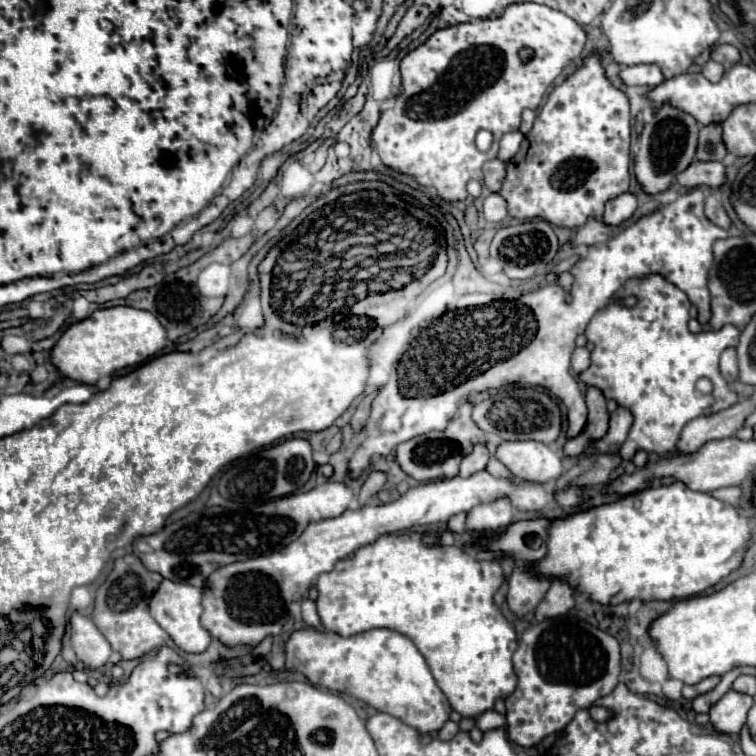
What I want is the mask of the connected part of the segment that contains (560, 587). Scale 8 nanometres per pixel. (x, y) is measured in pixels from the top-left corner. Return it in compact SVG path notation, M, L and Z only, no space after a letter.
M556 578L556 580L552 580L550 590L544 596L544 600L538 604L534 616L536 616L536 620L562 616L562 614L566 614L574 606L574 602L576 602L574 590L564 580Z

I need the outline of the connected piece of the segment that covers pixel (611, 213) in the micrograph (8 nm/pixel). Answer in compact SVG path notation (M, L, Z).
M626 192L614 200L610 200L606 204L606 210L604 210L604 224L608 226L620 226L622 222L626 222L636 210L636 196Z

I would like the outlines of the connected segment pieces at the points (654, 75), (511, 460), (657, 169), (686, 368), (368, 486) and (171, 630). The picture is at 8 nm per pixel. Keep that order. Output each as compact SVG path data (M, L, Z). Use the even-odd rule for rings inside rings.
M638 64L626 66L618 74L626 86L658 86L664 76L656 64Z
M504 442L496 450L496 458L522 480L552 482L562 476L562 456L548 444L538 442Z
M664 104L640 134L640 150L634 158L634 172L642 190L650 196L668 190L676 180L678 172L684 172L692 164L696 156L696 146L698 146L698 122L690 114Z
M658 274L630 280L616 296L630 294L638 296L636 306L626 308L612 302L590 320L584 334L594 344L594 350L590 354L590 368L580 372L584 386L598 388L634 416L628 438L620 448L622 460L632 460L638 450L658 456L668 454L676 448L678 436L690 420L726 410L738 402L738 396L724 382L718 362L724 348L738 344L740 330L726 324L718 332L692 334L688 330L688 296ZM698 378L712 382L710 394L696 390Z
M372 472L370 476L368 476L368 480L364 482L364 486L362 486L362 490L360 490L360 494L358 494L358 500L360 500L360 504L364 506L364 504L368 504L380 490L382 490L382 486L384 486L384 482L386 482L386 476L384 476L384 472Z
M162 580L162 584L158 586L158 590L150 600L150 614L164 628L164 632L174 640L174 644L184 652L204 652L212 640L200 622L200 614L202 614L200 598L202 598L200 588L172 582L172 580Z

